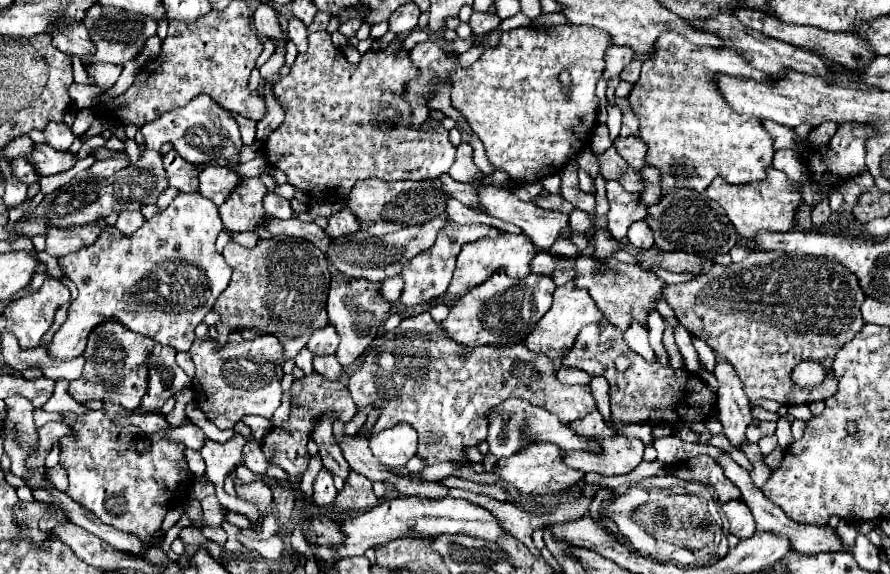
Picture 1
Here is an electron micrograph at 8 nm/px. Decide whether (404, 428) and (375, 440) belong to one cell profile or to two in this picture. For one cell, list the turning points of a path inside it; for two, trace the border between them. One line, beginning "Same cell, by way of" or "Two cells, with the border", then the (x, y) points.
Same cell, by way of (390, 435)

